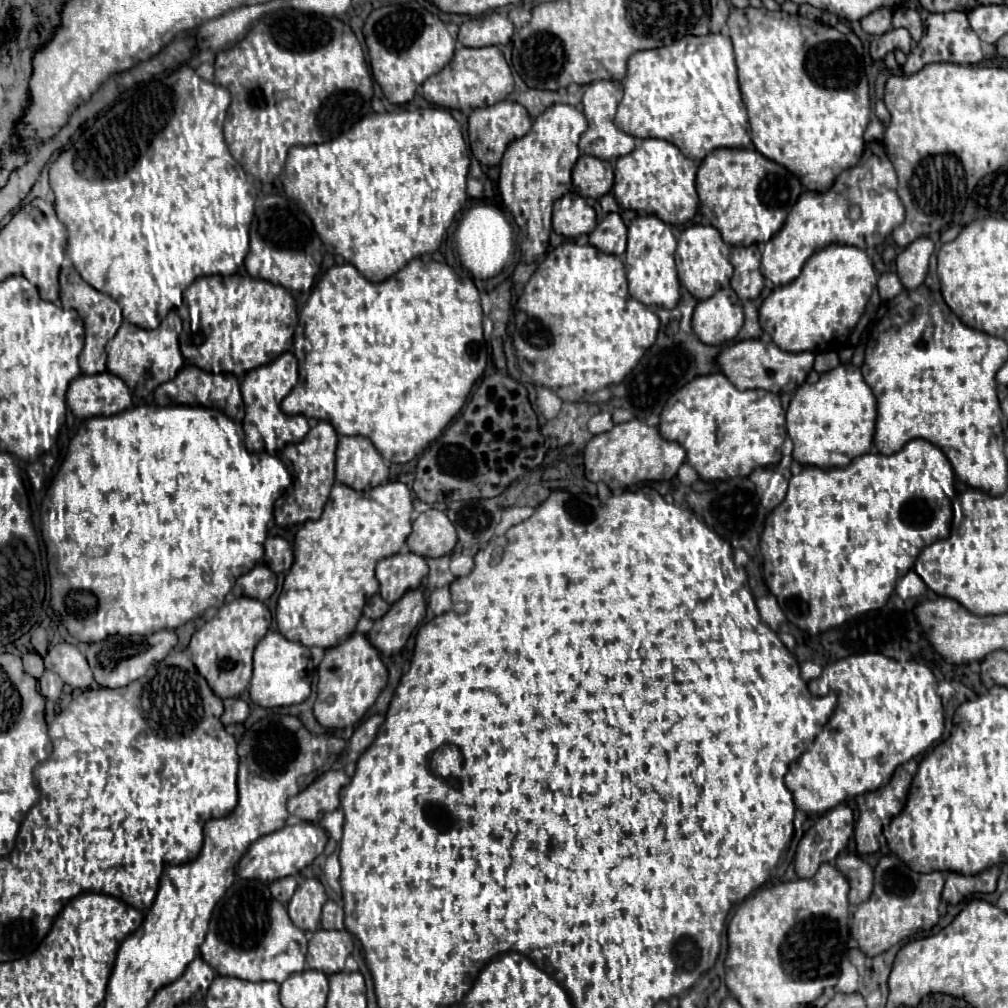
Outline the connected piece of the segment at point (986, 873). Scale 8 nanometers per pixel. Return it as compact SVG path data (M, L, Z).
M993 866L989 870L983 870L981 874L973 874L973 876L963 876L963 874L951 872L947 876L947 880L945 880L943 900L947 904L959 904L963 898L967 898L971 894L995 892L997 876L999 876L999 868L997 866Z

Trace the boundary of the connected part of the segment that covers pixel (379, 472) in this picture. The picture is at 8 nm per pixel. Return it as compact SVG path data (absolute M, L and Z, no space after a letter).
M341 436L335 450L335 476L353 490L371 490L387 482L389 468L365 436Z

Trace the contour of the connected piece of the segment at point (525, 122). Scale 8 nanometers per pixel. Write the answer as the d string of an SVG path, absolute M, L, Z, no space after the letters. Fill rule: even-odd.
M511 100L497 102L487 108L475 108L469 114L469 144L473 156L483 164L483 166L497 166L501 162L501 156L509 142L525 136L531 130L531 118L527 110Z

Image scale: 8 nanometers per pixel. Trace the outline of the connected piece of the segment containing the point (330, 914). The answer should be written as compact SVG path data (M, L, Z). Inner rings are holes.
M329 900L329 902L323 906L321 928L325 928L325 930L341 930L341 928L343 928L343 908Z

